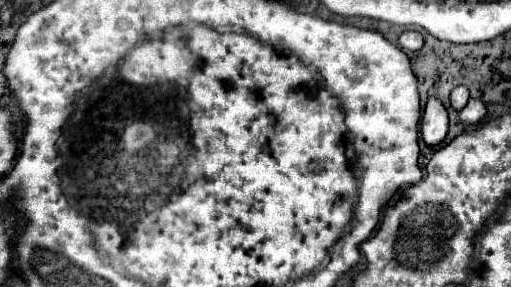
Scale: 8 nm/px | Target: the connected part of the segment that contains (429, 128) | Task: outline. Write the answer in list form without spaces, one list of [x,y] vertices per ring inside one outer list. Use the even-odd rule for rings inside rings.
[[[430,97],[424,107],[424,113],[420,119],[420,131],[422,131],[422,139],[428,145],[442,143],[448,133],[448,113],[436,97]]]

